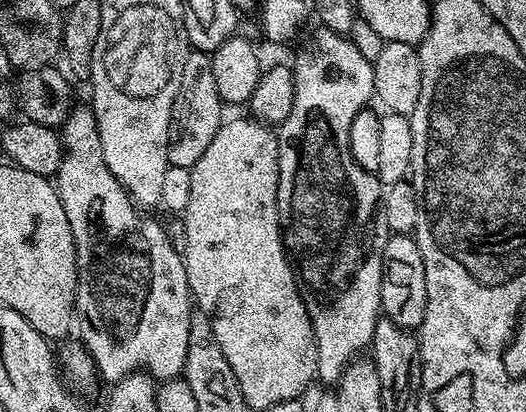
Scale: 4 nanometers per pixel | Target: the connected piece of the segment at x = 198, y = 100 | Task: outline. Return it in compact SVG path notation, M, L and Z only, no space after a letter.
M192 50L185 60L185 72L181 72L181 88L177 88L177 100L173 100L173 112L169 124L169 144L167 145L167 161L183 172L190 171L197 160L201 160L205 148L217 136L220 126L225 121L224 102L219 99L217 80L213 80L211 54Z

